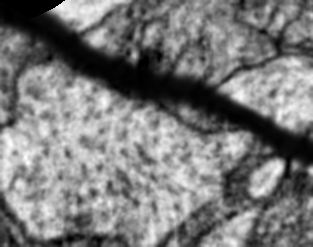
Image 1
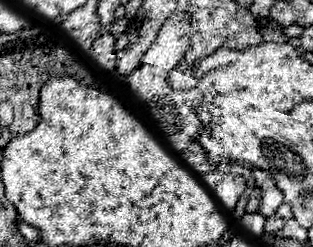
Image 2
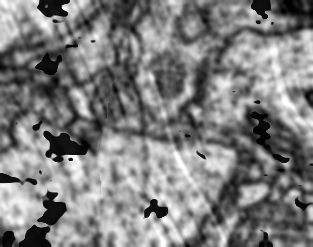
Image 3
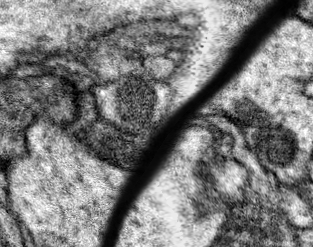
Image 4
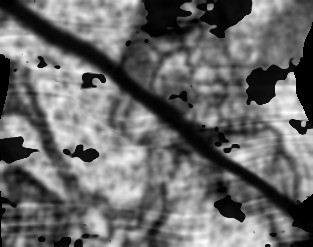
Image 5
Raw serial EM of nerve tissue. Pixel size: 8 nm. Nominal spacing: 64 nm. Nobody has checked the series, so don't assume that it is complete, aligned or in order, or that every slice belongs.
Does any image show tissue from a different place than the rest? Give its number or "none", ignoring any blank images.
none

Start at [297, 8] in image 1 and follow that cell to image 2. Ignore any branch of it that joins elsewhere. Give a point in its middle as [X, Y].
[261, 8]

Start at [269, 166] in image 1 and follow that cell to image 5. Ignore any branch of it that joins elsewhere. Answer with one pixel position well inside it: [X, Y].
[95, 223]

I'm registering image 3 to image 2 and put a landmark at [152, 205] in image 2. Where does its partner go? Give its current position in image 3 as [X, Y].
[117, 206]

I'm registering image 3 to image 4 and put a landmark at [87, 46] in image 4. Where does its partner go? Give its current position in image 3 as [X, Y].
[71, 38]

